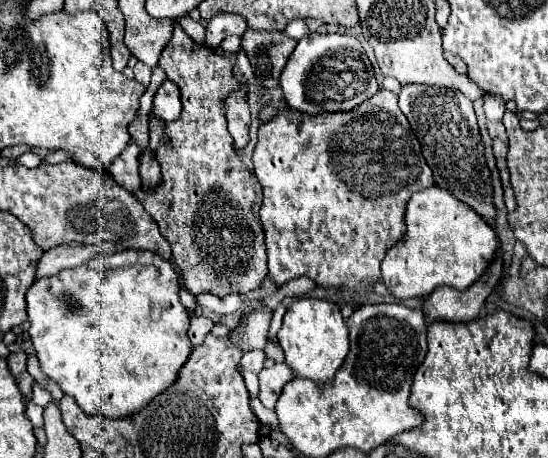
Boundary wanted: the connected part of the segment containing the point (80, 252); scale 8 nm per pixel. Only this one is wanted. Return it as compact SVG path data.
M66 243L66 245L52 247L50 251L42 253L42 259L36 265L36 279L50 277L68 267L78 267L98 253L114 253L114 251L116 251L114 243L92 245L92 247L82 243Z

